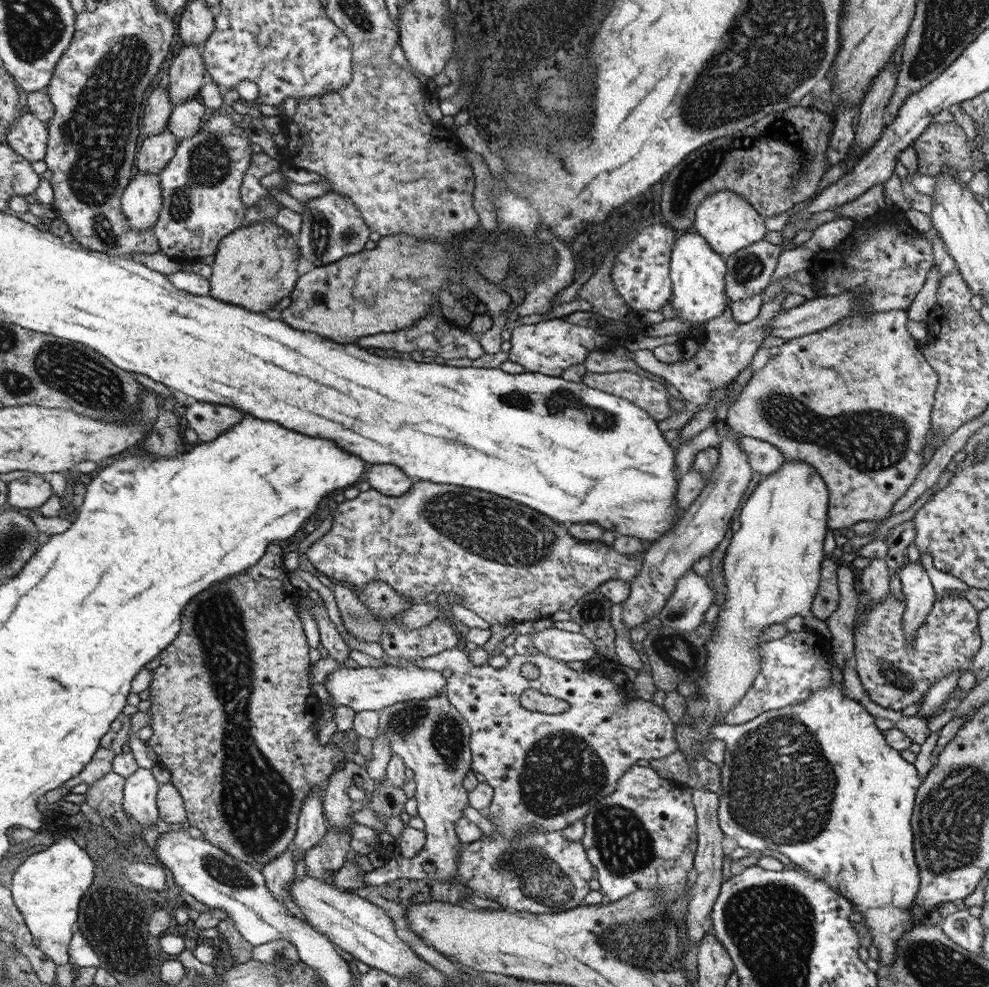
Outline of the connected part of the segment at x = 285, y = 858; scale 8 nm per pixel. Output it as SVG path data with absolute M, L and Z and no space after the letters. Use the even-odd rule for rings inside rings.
M288 849L284 854L278 855L276 859L272 859L269 863L266 863L262 874L270 892L279 901L282 901L293 915L301 916L289 892L289 886L295 880L295 870L293 852Z

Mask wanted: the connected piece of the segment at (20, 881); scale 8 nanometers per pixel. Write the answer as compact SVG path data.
M54 837L47 842L46 850L34 853L16 870L10 890L29 931L39 941L39 949L58 967L69 963L69 944L72 930L76 930L72 926L78 920L80 901L94 880L94 862L72 837Z

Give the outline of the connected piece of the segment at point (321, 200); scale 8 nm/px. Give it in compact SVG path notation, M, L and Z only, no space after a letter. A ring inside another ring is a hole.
M329 191L322 196L304 201L303 207L298 244L302 248L302 257L308 262L316 267L326 266L364 250L364 244L368 242L368 234L372 230L348 197Z

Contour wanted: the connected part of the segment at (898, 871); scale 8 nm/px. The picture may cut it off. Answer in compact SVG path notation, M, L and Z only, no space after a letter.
M830 681L829 685L820 687L805 701L763 712L744 724L724 726L718 724L710 729L710 740L722 740L726 743L724 765L721 768L722 798L719 799L719 825L724 834L732 836L742 848L748 848L752 853L759 854L765 848L779 850L792 862L792 866L800 871L822 880L831 887L838 889L847 899L854 903L856 912L864 914L864 922L870 929L873 944L879 948L878 962L889 965L895 957L896 943L901 937L916 925L911 916L915 894L918 894L920 884L920 868L916 864L913 849L912 815L918 788L922 784L916 767L906 761L900 752L890 747L884 740L884 733L877 727L876 717L862 704L846 697L844 685Z

